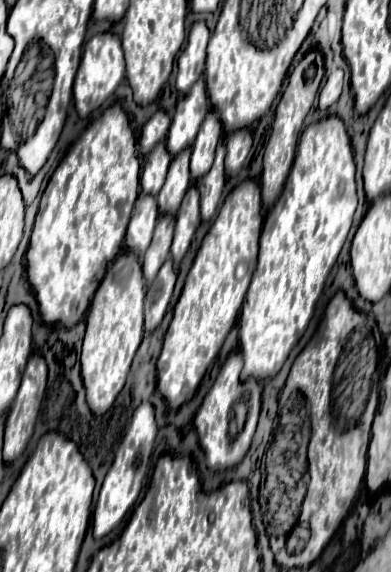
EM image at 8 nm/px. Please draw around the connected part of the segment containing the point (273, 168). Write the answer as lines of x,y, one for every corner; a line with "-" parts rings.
318,49
308,51
302,57
302,61
294,67
290,77
288,77
288,87
284,89
282,99
280,99
280,103
276,107
272,133
270,133
266,151
264,151
264,169
262,169
260,175
260,187
262,202
266,207
276,203
276,199
278,199
282,187
284,187
284,181
286,181
286,177
290,173
290,167
292,167
292,161
294,161
294,151
296,151
298,135
302,133
304,117
312,107
312,101
314,101
314,97
318,93
322,77
324,77
324,59
322,59
322,53

